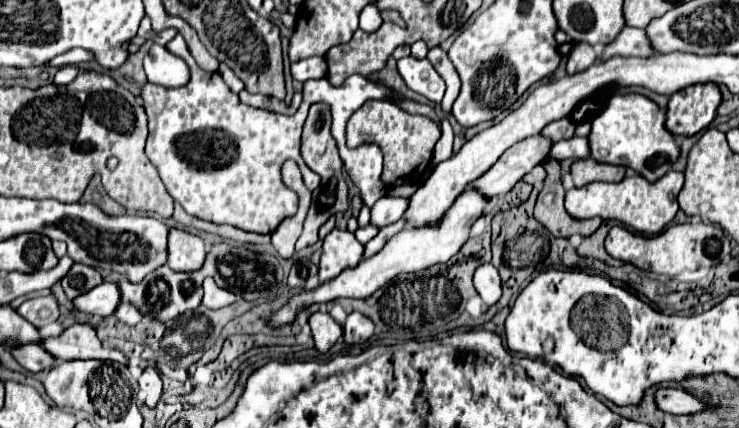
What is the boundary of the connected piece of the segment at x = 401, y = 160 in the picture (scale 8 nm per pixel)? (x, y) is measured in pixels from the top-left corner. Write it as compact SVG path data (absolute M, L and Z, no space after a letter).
M366 101L346 123L346 145L358 147L362 143L376 143L384 153L384 175L382 181L386 185L396 185L398 179L410 177L414 173L414 181L420 179L422 171L428 167L432 159L434 145L440 137L440 127L424 117L410 115L402 111L398 105L388 101Z

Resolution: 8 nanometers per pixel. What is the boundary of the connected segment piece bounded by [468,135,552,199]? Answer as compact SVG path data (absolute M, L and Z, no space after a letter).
M528 137L514 147L510 147L478 181L472 181L468 189L476 189L486 199L492 199L500 193L510 191L532 167L548 159L552 143L544 137Z

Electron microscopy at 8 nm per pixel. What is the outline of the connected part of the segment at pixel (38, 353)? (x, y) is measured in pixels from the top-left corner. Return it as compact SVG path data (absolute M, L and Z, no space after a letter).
M36 343L34 345L16 345L10 347L12 357L26 369L26 371L48 371L52 367L52 355L44 353L44 349L40 349Z

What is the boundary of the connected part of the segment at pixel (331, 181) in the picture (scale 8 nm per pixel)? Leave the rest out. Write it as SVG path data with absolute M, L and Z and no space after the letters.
M312 105L310 109L310 115L304 123L304 135L302 135L302 159L322 179L320 187L312 191L312 203L304 219L304 227L310 227L310 233L314 233L314 241L318 241L318 229L328 221L328 217L348 209L348 189L342 177L342 161L336 143L330 135L330 111L326 105Z

